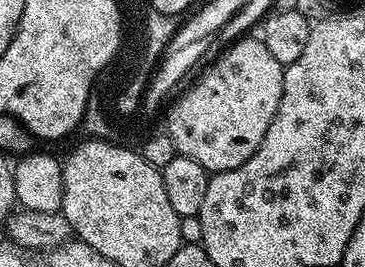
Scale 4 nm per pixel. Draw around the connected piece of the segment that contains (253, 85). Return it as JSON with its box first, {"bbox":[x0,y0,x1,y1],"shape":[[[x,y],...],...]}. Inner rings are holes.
{"bbox":[164,36,284,172],"shape":[[[247,36],[233,42],[221,51],[222,55],[175,100],[169,103],[164,132],[172,140],[175,151],[200,164],[211,172],[240,168],[260,148],[268,132],[268,124],[280,108],[282,72],[284,67],[272,57],[272,52],[262,43],[261,37]]]}

